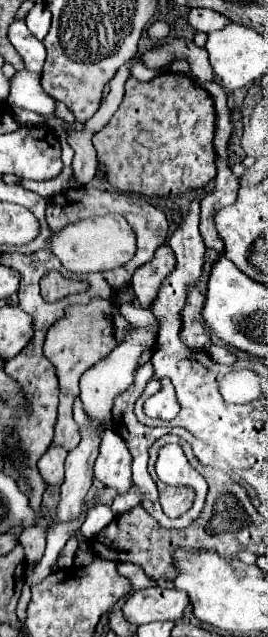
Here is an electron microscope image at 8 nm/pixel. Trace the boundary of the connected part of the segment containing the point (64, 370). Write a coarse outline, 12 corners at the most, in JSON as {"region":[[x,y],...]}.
{"region":[[108,299],[70,307],[46,335],[60,407],[54,445],[72,451],[72,403],[88,367],[130,331]]}

